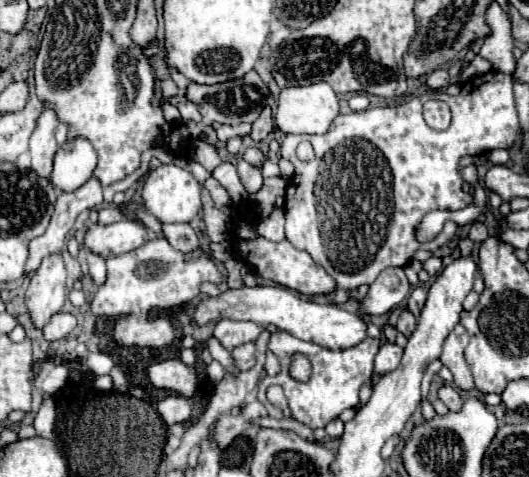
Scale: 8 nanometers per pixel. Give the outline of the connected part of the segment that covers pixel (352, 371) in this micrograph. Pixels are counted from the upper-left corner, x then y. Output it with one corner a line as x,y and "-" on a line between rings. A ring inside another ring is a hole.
277,330
275,334
271,334
269,338
269,350
273,354
277,354
279,362
281,362
281,372
273,378
263,378
261,384
259,384
259,402
267,408
269,416
271,418
277,418
281,420
281,410
275,408
273,404
269,404
267,396
265,396
265,390
271,386
271,384
279,384
283,390
285,390
285,396
289,400
289,408
291,408
291,418
309,426
309,428
325,428
327,422
335,420
345,408
355,408
359,404
359,388
365,380
371,378
371,368
373,368
373,358
375,354
379,352
379,346
381,346
381,340
375,340
375,346
355,346
355,352
323,352
323,348
301,348
303,344
297,344
295,342
299,340
291,340
291,334
289,332
283,332
283,330
-
295,352
301,352
305,354
311,364
313,364
313,374
311,374
311,380
305,382
305,384
299,384
297,380
293,380
289,376
289,362
291,362
291,356

